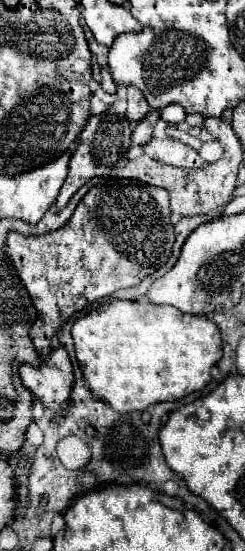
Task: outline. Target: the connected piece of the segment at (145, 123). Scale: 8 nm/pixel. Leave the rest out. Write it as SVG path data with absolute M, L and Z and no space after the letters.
M157 110L149 112L149 114L135 126L133 136L131 136L131 144L141 144L141 146L147 144L147 142L151 140L151 134L153 134L153 128L155 128L157 120L159 120L159 112L157 112Z

